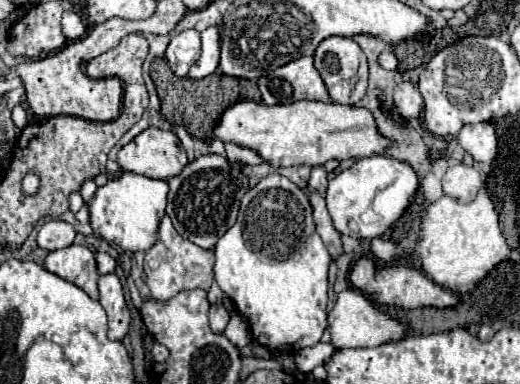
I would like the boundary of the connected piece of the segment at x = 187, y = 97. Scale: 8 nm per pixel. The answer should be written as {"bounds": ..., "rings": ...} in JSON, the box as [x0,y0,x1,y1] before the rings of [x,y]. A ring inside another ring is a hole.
{"bounds":[150,58,262,142],"rings":[[[156,58],[152,62],[152,68],[150,68],[150,76],[154,80],[154,86],[156,86],[156,92],[158,92],[158,98],[160,98],[160,104],[162,104],[162,116],[168,124],[172,126],[184,126],[190,136],[202,140],[202,142],[210,142],[214,136],[212,136],[212,130],[218,126],[220,122],[220,116],[222,112],[240,102],[240,100],[254,100],[254,102],[262,102],[260,98],[260,92],[258,92],[258,86],[256,82],[240,82],[236,78],[226,78],[226,76],[206,76],[202,80],[188,80],[188,78],[178,78],[170,72],[170,66],[166,64],[164,58]],[[232,80],[232,84],[238,84],[238,90],[244,90],[248,88],[248,94],[224,94],[222,90],[228,90],[228,82]],[[248,84],[248,86],[246,86]],[[222,86],[222,88],[220,88]]]}

